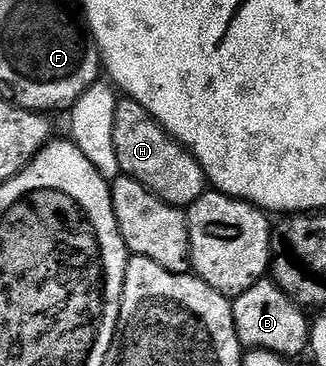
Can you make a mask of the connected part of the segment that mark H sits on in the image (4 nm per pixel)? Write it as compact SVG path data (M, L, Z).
M120 99L114 111L114 151L123 176L142 183L158 199L187 210L209 188L208 176L190 150L178 144L137 101Z

